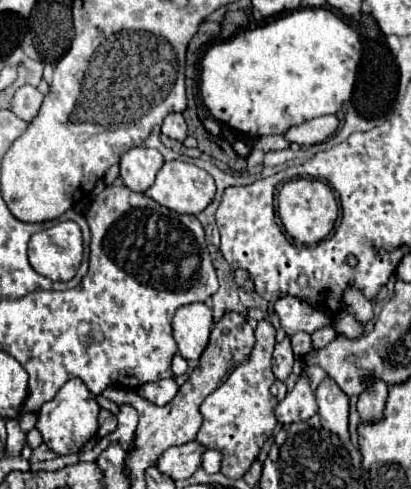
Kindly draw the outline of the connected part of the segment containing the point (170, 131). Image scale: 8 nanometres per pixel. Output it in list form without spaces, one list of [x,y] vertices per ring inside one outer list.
[[[170,113],[166,115],[164,123],[162,123],[162,133],[166,137],[172,137],[176,141],[184,141],[186,139],[186,123],[182,113]]]

